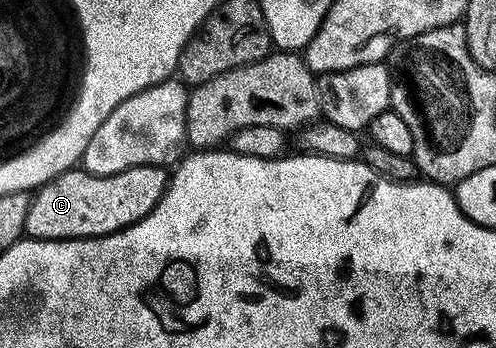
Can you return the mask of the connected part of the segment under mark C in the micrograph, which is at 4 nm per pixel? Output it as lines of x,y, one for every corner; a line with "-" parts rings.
162,165
129,167
117,175
93,175
82,167
66,169
61,175
34,190
31,206
25,215
24,234
37,241
74,241
85,237
105,237
147,217
167,190
169,173

